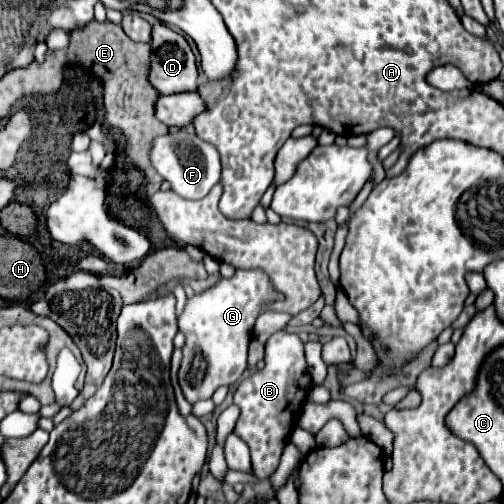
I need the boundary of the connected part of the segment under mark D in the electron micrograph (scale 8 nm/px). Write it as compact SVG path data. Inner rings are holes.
M156 23L152 27L152 63L150 63L150 83L162 93L192 93L198 91L198 67L196 67L196 57L188 45L188 41L168 29L162 23Z

